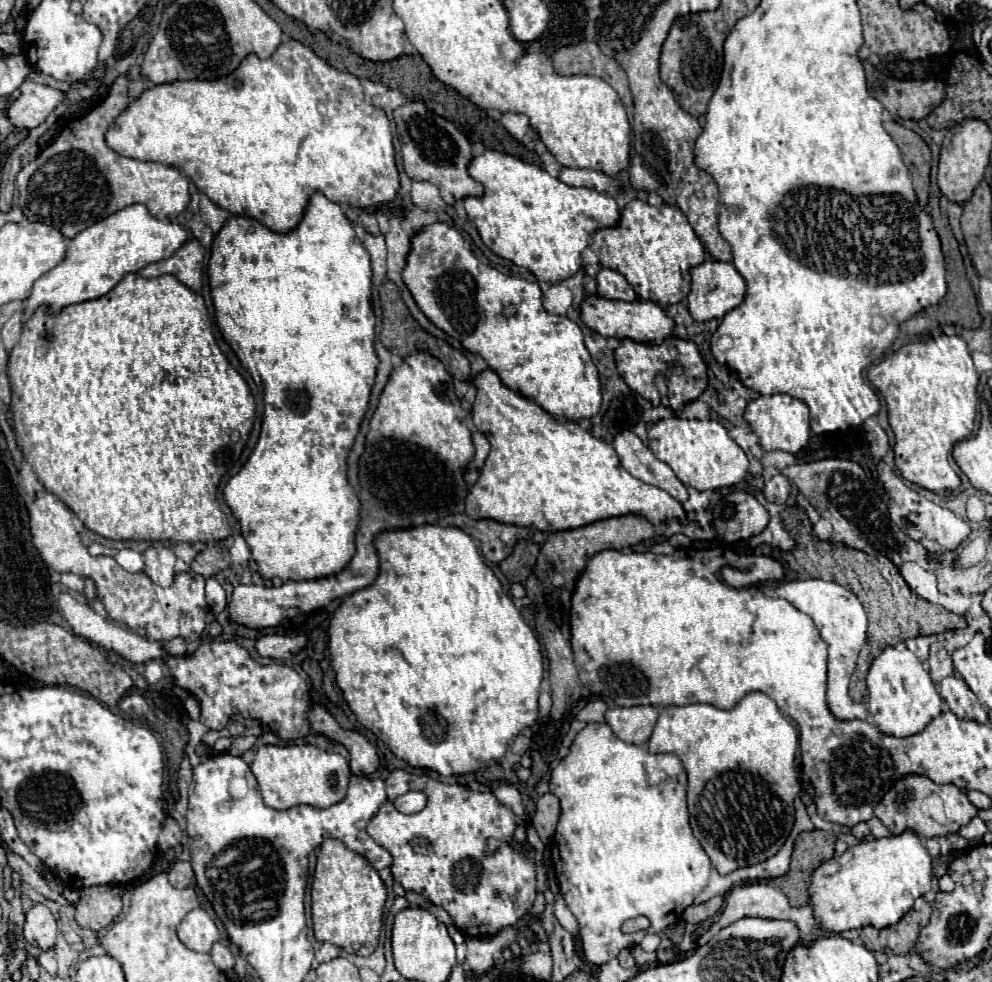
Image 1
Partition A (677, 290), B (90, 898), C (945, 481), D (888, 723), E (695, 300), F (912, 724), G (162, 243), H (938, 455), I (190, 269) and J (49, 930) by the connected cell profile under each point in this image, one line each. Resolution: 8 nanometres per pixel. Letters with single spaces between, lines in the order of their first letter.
A
B
C H
D F
E
G
I
J

